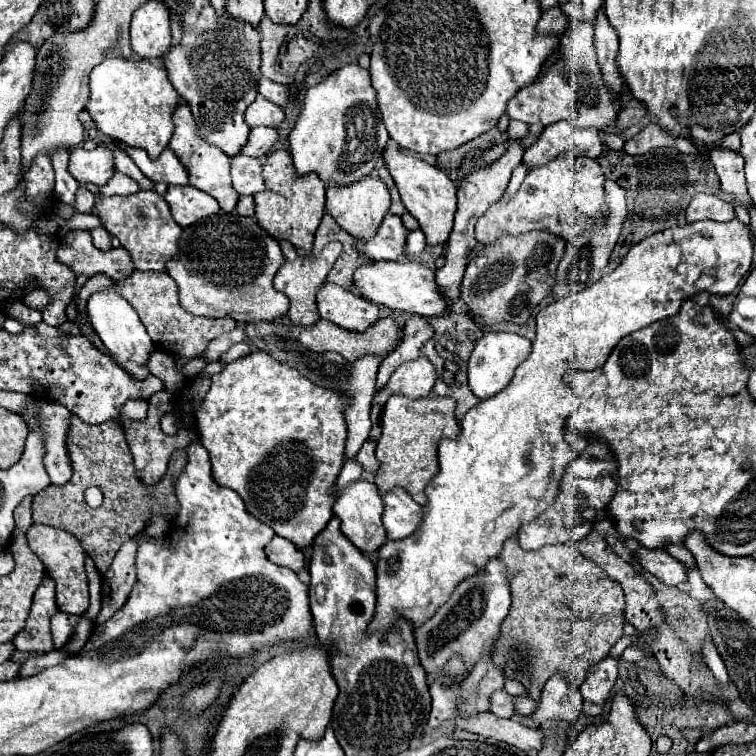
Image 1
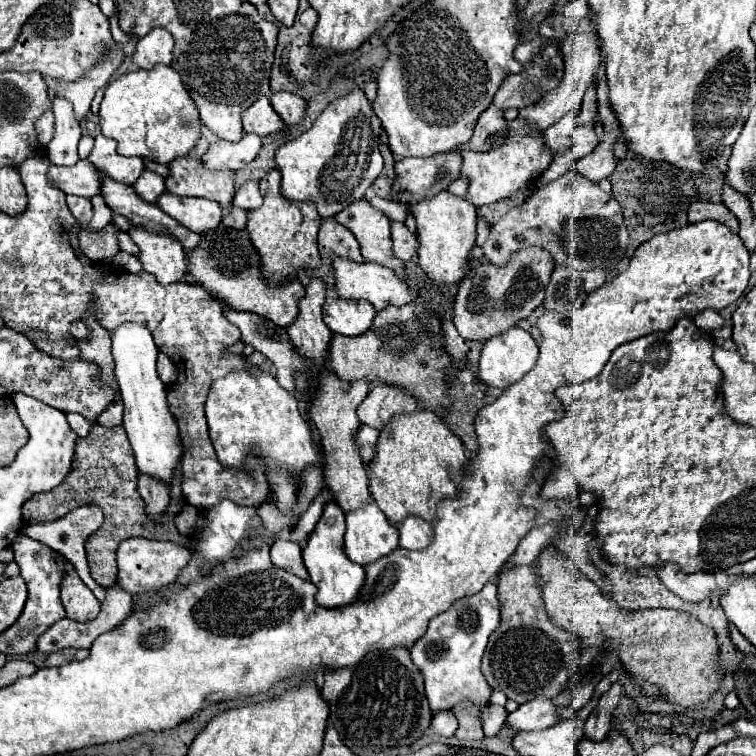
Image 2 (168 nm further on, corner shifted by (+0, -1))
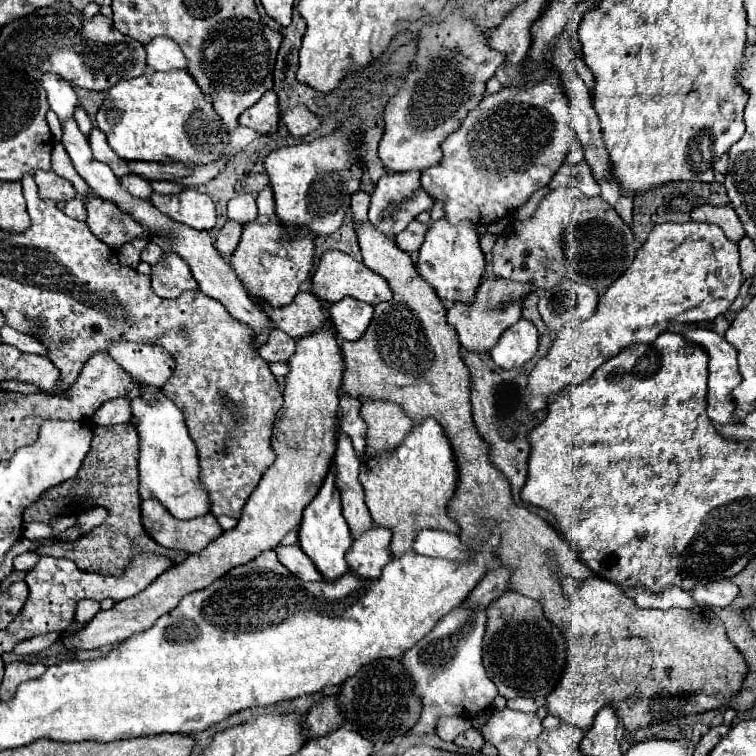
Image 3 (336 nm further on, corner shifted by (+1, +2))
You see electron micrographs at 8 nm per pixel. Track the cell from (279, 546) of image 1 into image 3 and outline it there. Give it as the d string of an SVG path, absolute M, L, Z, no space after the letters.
M277 545L273 549L279 557L279 563L285 565L293 575L303 581L321 581L321 573L315 569L311 559L301 551L299 545Z

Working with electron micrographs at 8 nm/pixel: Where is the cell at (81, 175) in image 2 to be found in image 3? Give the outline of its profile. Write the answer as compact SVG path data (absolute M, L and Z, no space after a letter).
M37 171L35 175L37 187L39 187L39 195L43 199L55 199L55 201L69 201L73 199L77 193L73 189L73 185L59 177L55 171Z

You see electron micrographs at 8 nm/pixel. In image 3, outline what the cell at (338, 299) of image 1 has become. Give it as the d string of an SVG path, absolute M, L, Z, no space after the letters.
M345 297L337 303L331 303L329 313L337 335L347 341L355 341L365 333L373 317L373 307L369 303L361 303L359 299Z

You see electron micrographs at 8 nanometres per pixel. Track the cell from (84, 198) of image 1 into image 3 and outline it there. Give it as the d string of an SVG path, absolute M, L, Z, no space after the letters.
M71 199L71 201L65 201L63 205L61 205L61 209L63 209L63 213L65 215L69 215L69 217L73 217L73 219L77 219L77 221L85 221L87 219L87 209L85 209L85 203L81 201L81 199Z

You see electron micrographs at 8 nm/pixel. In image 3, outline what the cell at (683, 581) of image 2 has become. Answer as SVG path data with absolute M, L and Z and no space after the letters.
M709 581L709 583L699 583L691 591L691 597L695 599L697 605L717 605L725 607L729 605L739 593L739 587L733 585L731 581Z

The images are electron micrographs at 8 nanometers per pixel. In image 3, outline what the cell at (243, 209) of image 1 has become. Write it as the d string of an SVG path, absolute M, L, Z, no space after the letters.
M227 221L225 225L223 225L223 229L219 231L219 235L217 235L217 239L215 239L215 247L217 247L217 251L223 255L223 257L227 257L229 253L233 253L235 251L235 247L237 247L237 243L239 243L239 237L241 237L241 225L237 225L237 221Z

